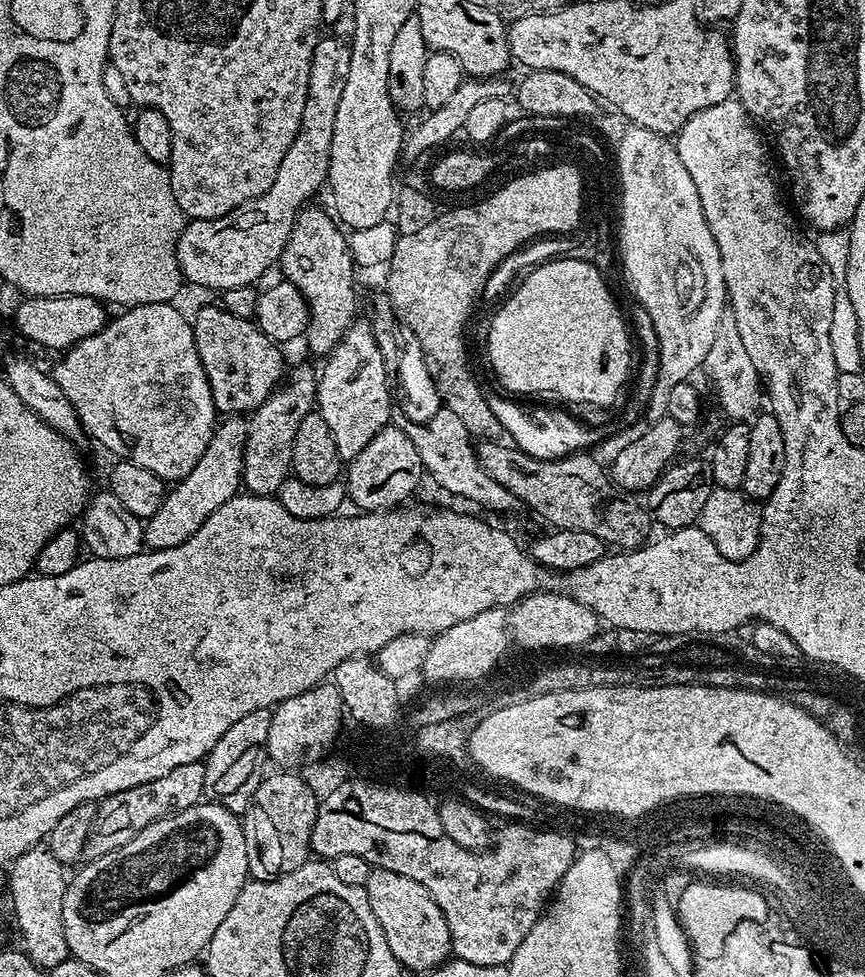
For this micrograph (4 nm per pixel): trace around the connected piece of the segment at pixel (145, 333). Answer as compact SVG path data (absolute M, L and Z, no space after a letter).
M172 302L131 305L127 310L121 311L124 312L121 316L114 317L113 315L100 332L83 338L72 348L67 349L59 357L61 360L57 362L56 369L51 369L50 372L58 386L62 388L62 392L66 394L66 398L70 400L70 405L77 412L83 431L88 436L92 435L108 452L124 452L120 454L126 454L127 459L131 460L132 463L142 466L142 470L150 470L159 480L165 482L180 480L186 474L190 474L190 470L194 470L198 458L202 458L202 450L206 450L212 437L212 431L216 429L218 423L218 413L210 394L210 384L206 382L206 370L202 370L202 362L198 358L198 346L194 342L194 334L192 333L192 320L189 317L184 317L175 308L176 306Z

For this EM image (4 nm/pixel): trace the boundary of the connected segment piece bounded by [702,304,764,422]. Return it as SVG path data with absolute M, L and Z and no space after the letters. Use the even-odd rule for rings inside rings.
M726 304L722 310L718 331L714 334L713 345L706 356L702 369L703 375L710 377L718 402L723 412L734 422L748 422L755 419L764 404L764 384L757 374L754 362L745 352L742 338L739 337L737 318L731 305ZM760 408L760 409L759 409Z

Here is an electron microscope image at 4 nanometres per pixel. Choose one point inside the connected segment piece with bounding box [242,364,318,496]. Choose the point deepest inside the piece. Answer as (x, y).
(271, 426)

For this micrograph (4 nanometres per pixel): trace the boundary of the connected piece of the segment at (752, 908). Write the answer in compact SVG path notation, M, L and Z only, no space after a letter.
M688 884L684 888L684 893L678 898L678 919L681 926L688 935L688 940L693 949L697 949L704 956L712 956L717 952L720 943L726 942L730 938L732 931L742 922L767 921L768 904L752 888L727 888L724 884Z

